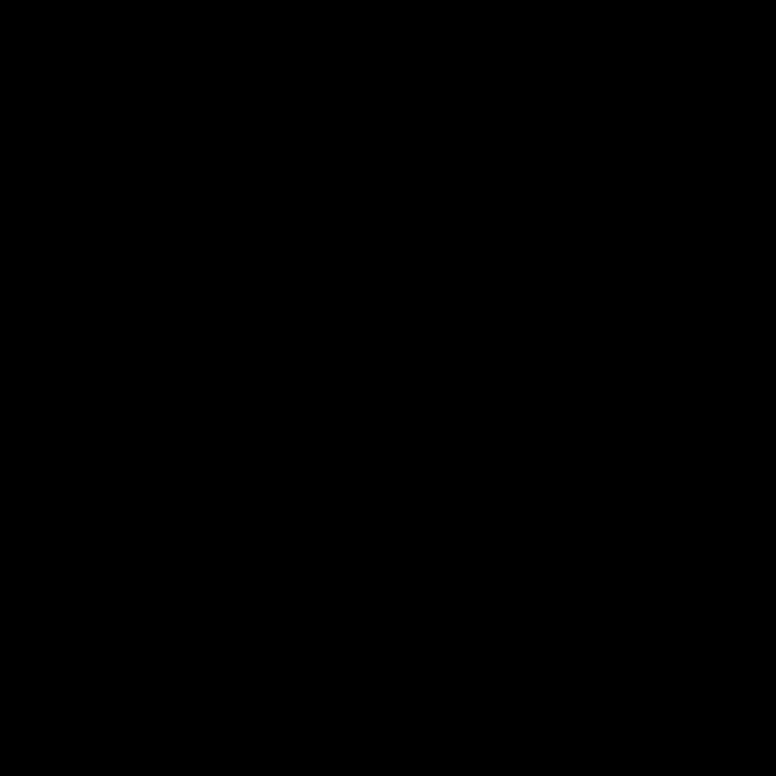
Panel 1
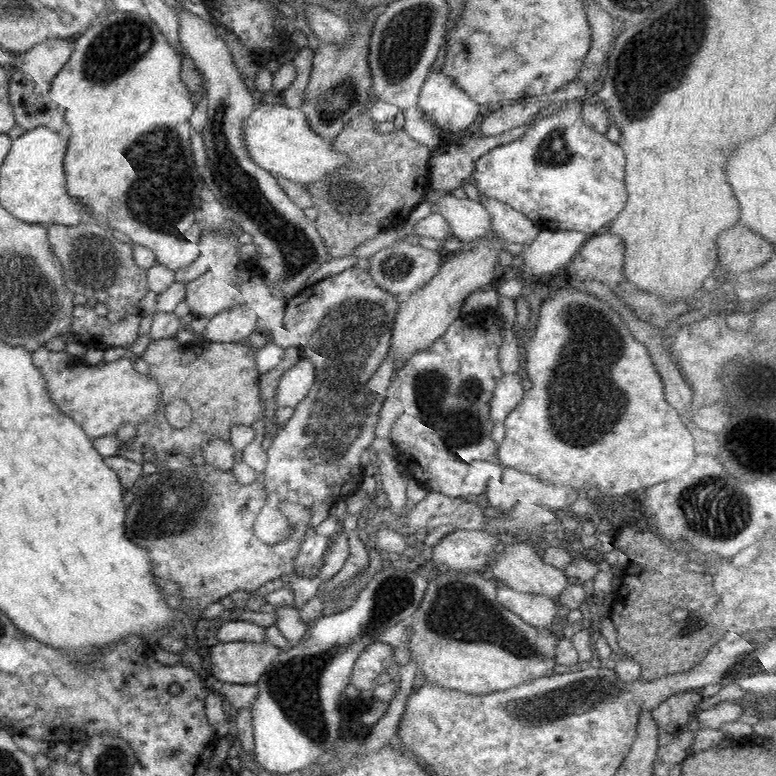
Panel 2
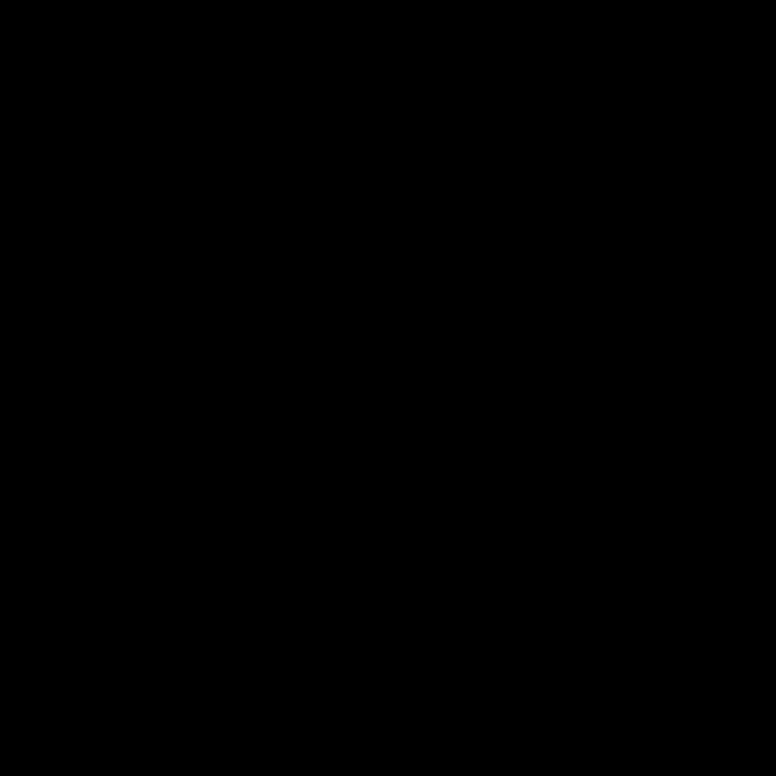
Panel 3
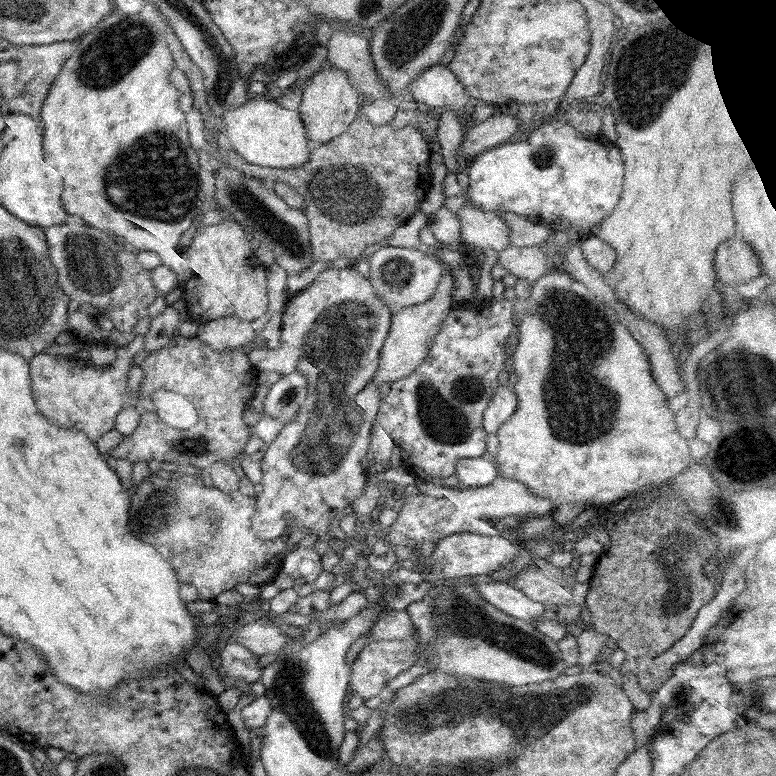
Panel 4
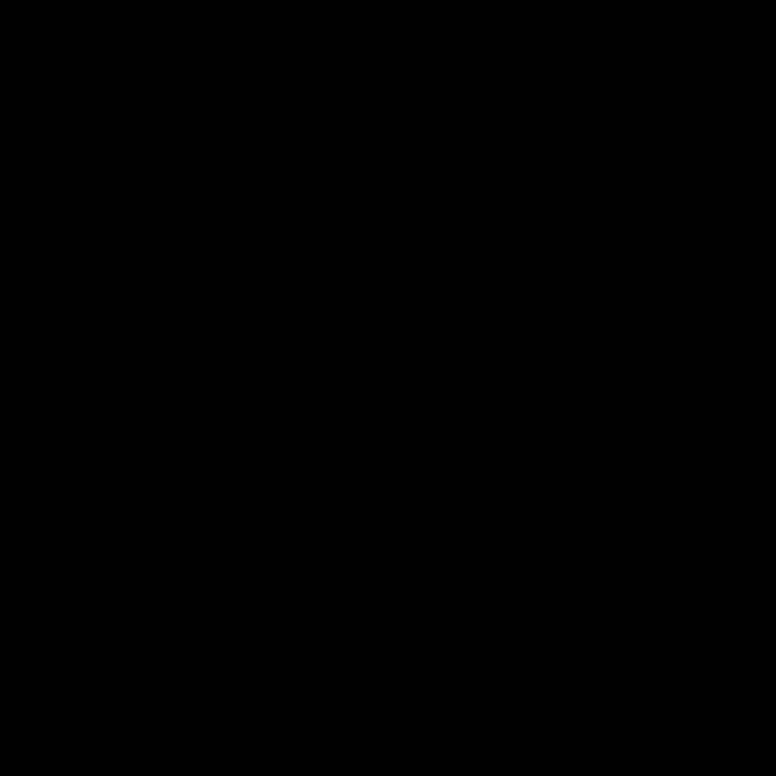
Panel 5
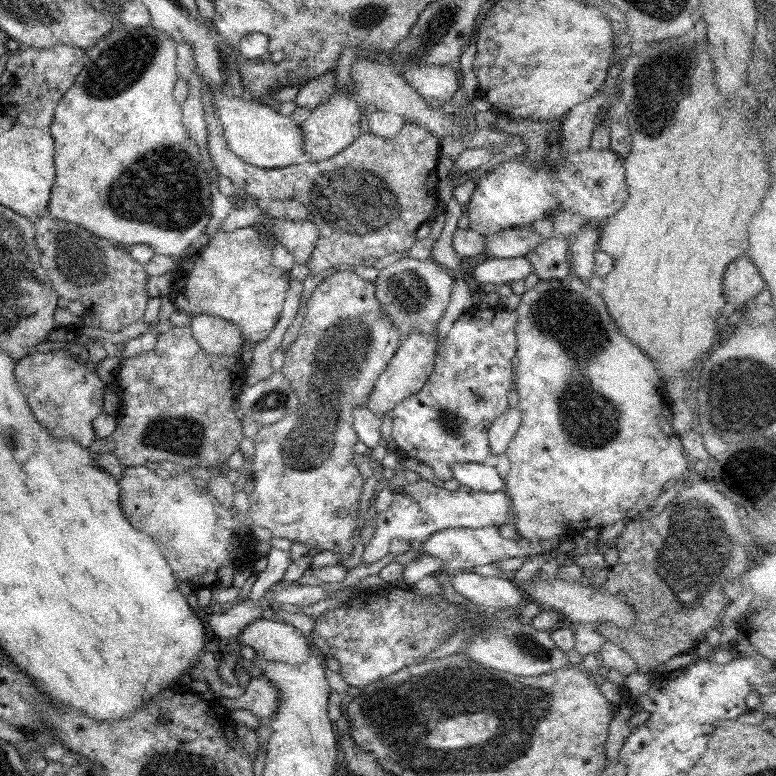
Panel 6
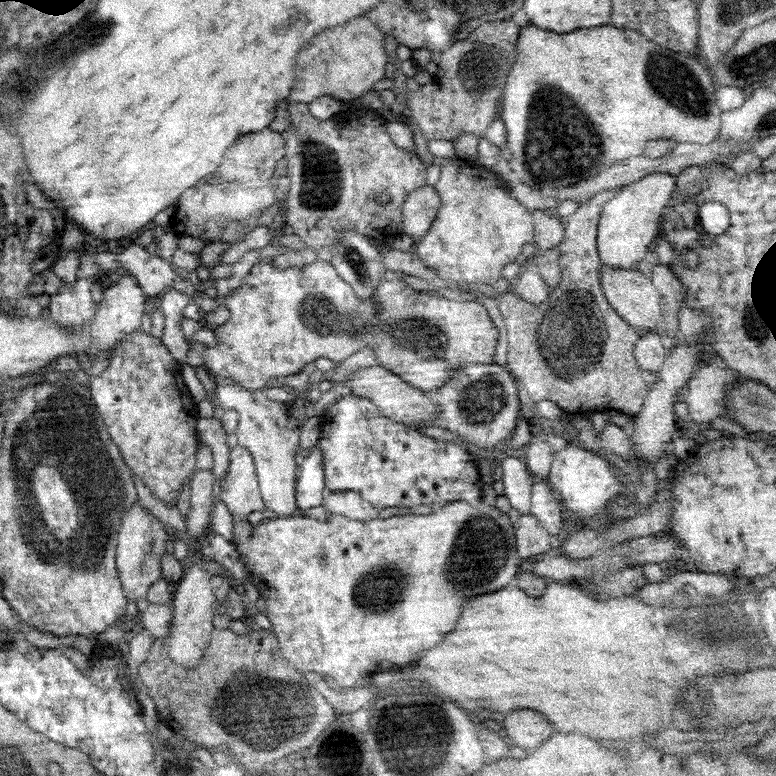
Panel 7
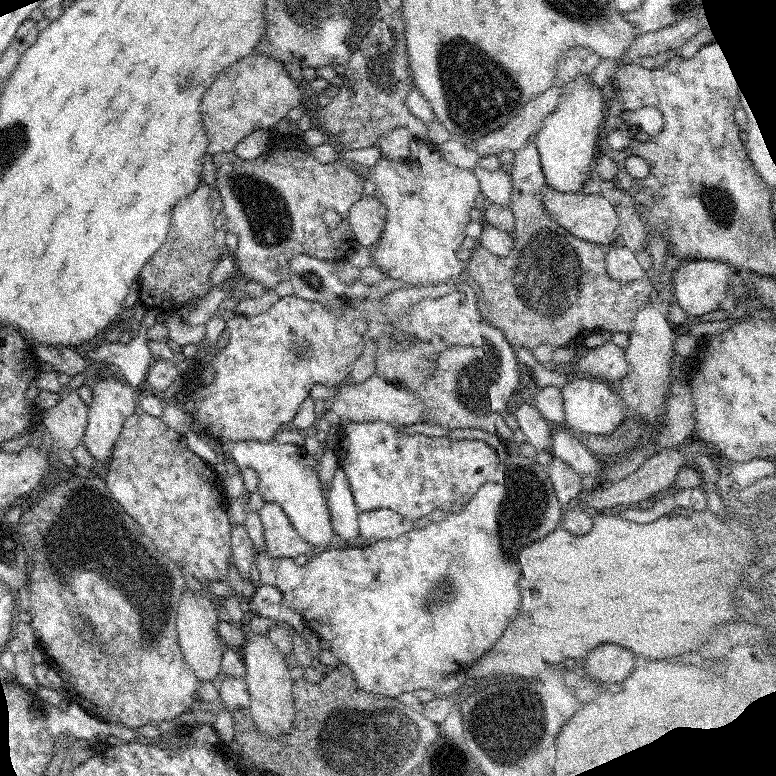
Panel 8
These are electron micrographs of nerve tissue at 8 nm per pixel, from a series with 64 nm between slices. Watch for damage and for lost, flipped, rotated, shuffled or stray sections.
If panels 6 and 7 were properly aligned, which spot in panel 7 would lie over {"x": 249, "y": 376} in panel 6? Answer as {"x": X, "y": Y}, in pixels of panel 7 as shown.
{"x": 385, "y": 248}

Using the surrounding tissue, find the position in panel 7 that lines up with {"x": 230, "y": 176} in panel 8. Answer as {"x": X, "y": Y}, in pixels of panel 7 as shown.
{"x": 298, "y": 128}

